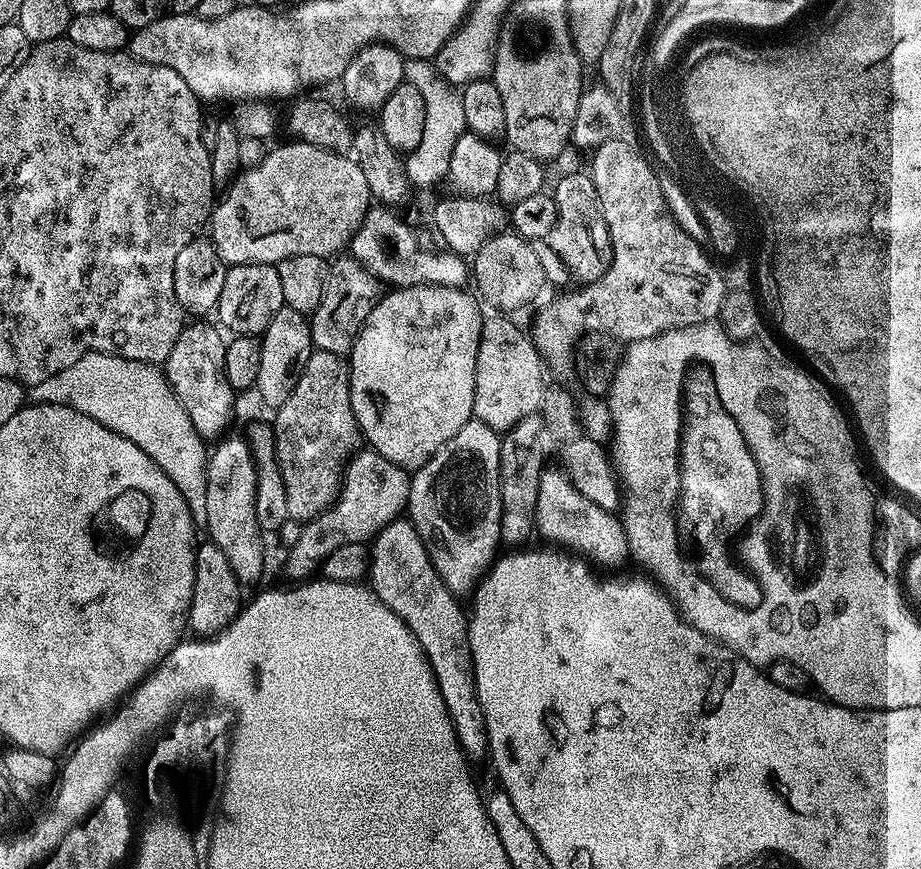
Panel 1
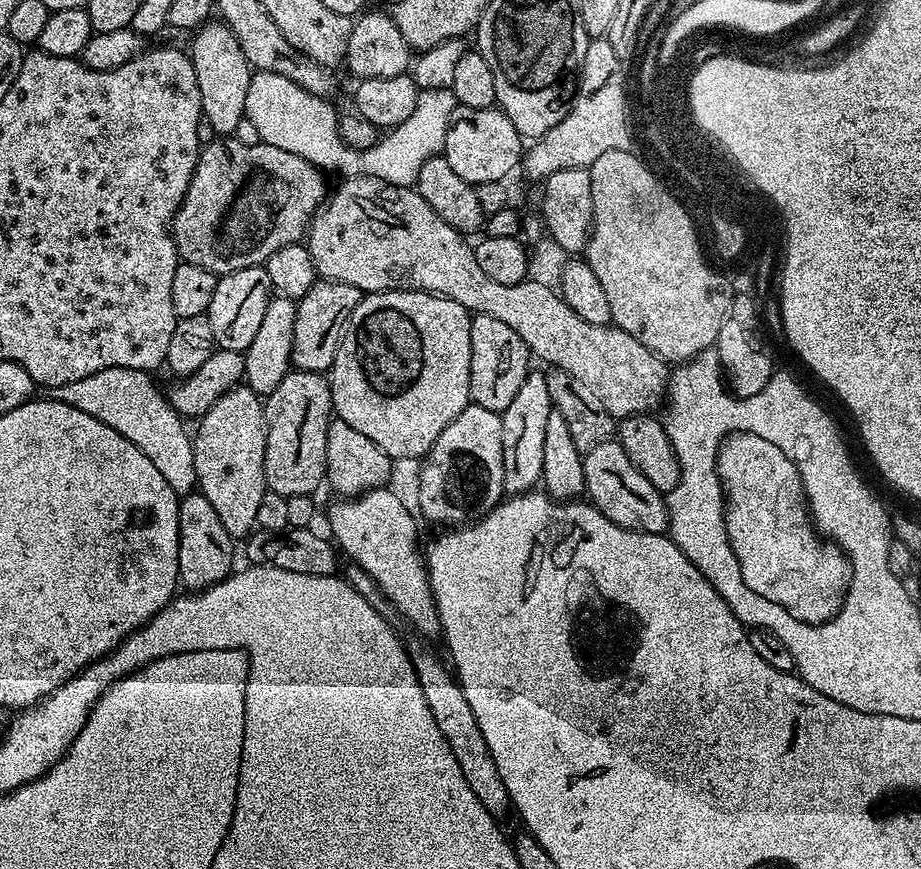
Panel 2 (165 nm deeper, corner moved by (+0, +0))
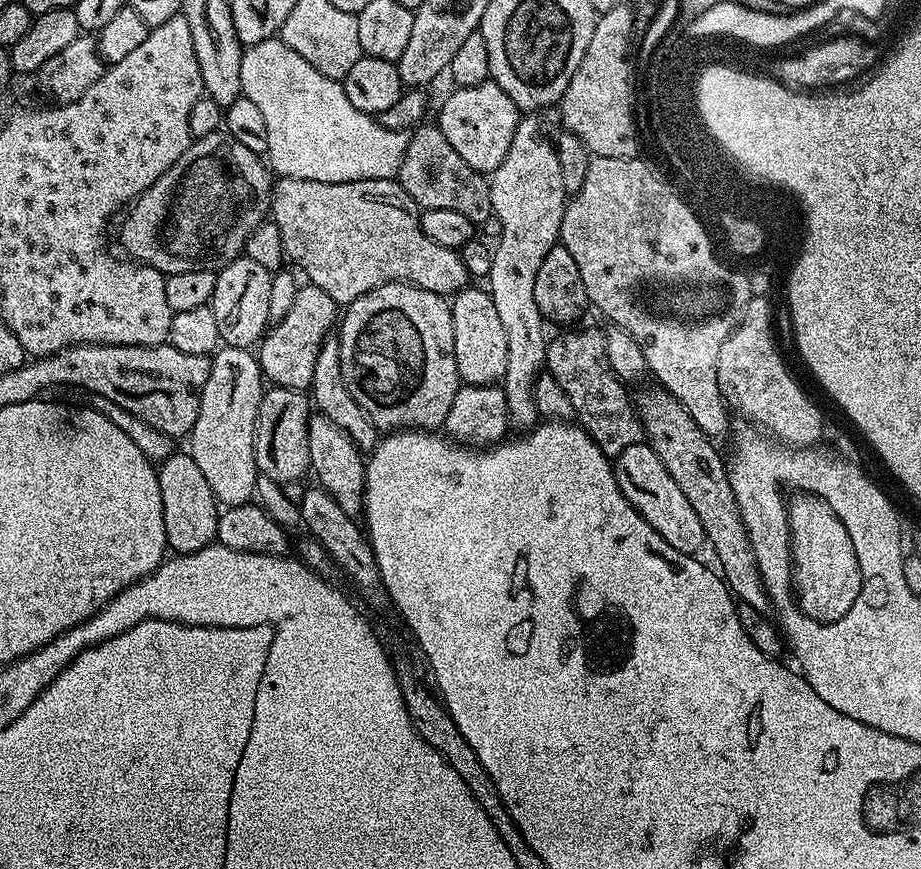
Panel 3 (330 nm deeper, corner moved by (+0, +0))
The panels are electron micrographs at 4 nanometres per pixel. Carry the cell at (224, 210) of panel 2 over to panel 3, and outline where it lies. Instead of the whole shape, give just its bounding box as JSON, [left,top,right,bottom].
[120,130,274,277]

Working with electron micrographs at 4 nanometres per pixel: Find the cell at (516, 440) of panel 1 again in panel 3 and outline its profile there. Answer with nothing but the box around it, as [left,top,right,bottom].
[486,115,566,430]

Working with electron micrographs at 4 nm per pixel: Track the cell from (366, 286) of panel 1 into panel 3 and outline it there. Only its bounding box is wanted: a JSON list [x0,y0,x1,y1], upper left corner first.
[258,283,337,389]

